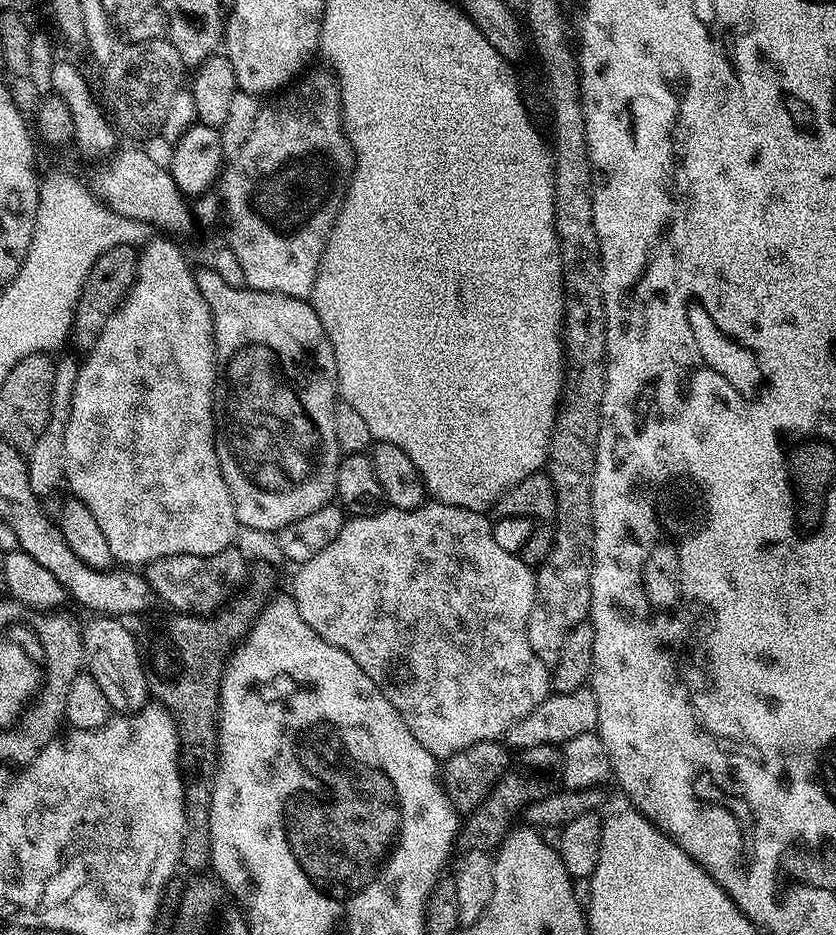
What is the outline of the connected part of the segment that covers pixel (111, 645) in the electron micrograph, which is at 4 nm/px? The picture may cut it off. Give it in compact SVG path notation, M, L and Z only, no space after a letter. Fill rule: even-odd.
M115 616L91 617L92 621L82 628L84 637L84 658L87 675L98 682L102 694L106 694L106 702L110 702L113 713L131 714L139 712L145 704L149 703L148 675L144 672L142 648L138 643L138 636L127 628L123 619Z

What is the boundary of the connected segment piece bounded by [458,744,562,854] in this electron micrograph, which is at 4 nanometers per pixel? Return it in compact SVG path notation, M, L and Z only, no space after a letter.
M546 744L538 745L533 748L523 749L519 753L520 761L513 763L506 770L506 774L502 774L500 781L494 786L494 790L490 790L490 794L482 803L472 812L467 813L463 817L460 831L458 833L459 847L464 847L465 853L471 854L473 852L491 853L493 850L500 847L512 831L514 825L517 823L518 817L523 813L524 809L528 808L534 802L538 802L542 798L546 798L550 794L561 791L562 788L562 751L557 745Z

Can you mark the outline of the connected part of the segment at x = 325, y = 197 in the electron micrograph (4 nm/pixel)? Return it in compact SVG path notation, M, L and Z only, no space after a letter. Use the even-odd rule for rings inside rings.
M308 70L303 73L287 90L281 91L275 97L273 104L268 104L259 109L250 126L250 134L246 134L246 142L236 152L231 153L230 159L225 163L218 181L218 204L222 209L222 220L224 216L224 228L228 231L226 246L234 250L234 255L242 265L246 273L246 285L256 292L273 292L290 298L308 300L314 290L314 282L318 274L318 266L322 254L326 250L326 242L330 238L330 230L340 213L340 207L344 205L344 195L348 193L348 183L352 177L352 167L356 165L356 159L352 153L352 147L348 136L344 132L344 119L340 109L340 83L336 81L331 71L312 72Z

